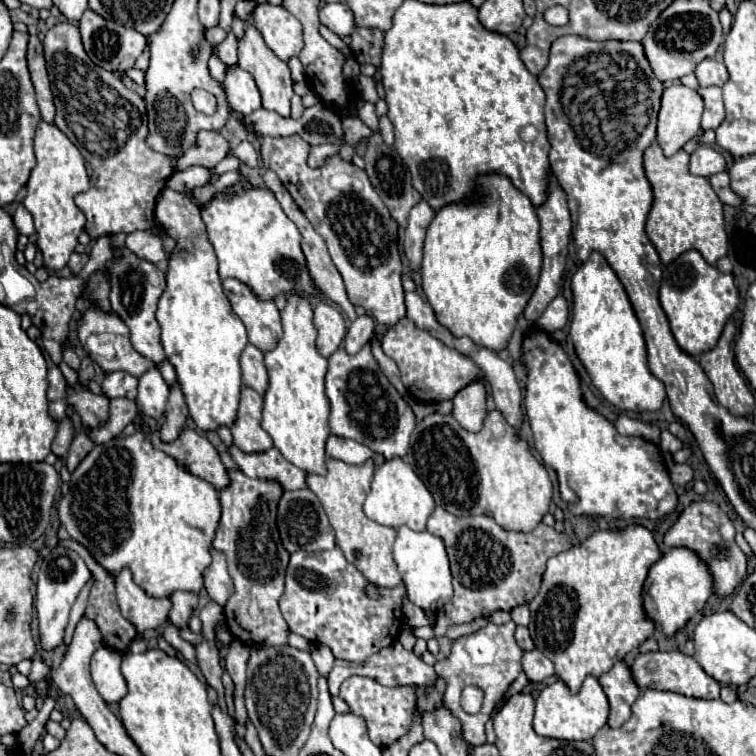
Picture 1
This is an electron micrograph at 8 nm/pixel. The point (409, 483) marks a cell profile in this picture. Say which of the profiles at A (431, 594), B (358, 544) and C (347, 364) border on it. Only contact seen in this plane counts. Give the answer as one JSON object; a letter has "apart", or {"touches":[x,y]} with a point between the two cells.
{"A":{"touches":[411,529]},"B":{"touches":[366,498]},"C":{"touches":[393,456]}}

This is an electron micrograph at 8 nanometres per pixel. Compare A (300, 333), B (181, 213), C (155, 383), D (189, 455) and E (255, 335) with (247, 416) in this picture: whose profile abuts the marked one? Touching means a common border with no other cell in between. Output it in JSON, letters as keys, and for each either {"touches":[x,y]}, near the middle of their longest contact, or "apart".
{"A":{"touches":[262,426]},"B":{"touches":[238,405]},"C":"apart","D":"apart","E":"apart"}

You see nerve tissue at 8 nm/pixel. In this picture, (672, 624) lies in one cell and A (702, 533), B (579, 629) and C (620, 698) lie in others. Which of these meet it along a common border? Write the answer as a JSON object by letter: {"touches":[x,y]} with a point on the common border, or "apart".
{"A":{"touches":[700,559]},"B":{"touches":[642,590]},"C":"apart"}

